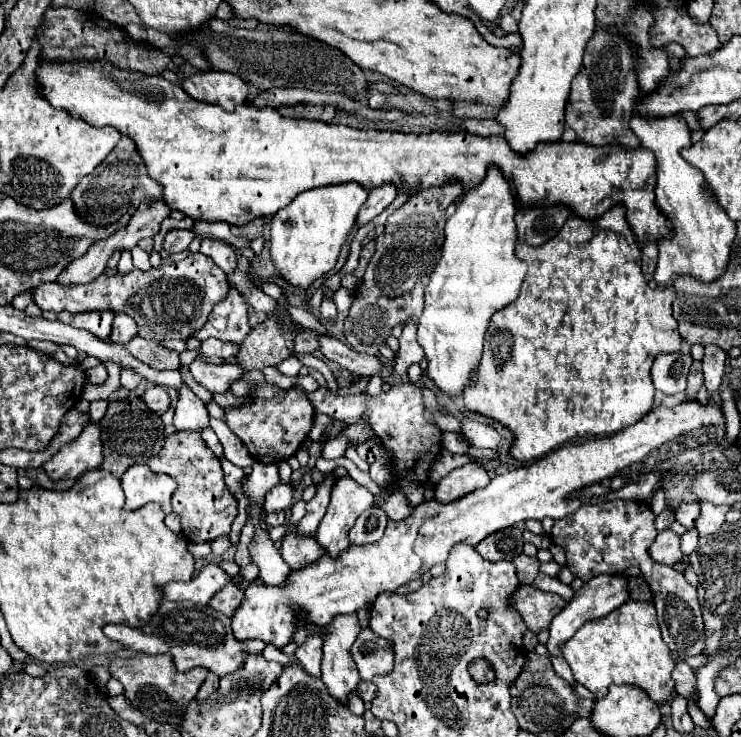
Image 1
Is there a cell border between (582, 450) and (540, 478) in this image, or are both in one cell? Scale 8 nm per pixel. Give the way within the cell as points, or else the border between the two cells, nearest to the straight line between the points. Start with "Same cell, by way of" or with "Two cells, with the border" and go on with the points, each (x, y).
Same cell, by way of (543, 479)

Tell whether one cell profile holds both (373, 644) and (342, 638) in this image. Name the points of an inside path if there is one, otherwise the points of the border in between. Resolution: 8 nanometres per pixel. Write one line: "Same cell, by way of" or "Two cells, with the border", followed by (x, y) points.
Two cells, with the border (360, 680), (360, 675), (355, 660), (352, 658), (350, 650), (353, 646), (353, 643), (357, 640), (359, 633), (362, 631), (362, 628)

